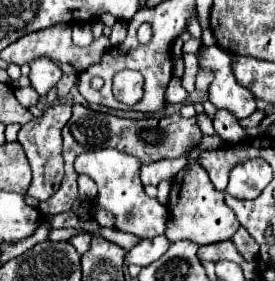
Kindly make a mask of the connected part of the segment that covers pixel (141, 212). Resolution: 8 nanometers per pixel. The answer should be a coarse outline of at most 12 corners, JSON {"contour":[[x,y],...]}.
{"contour":[[117,149],[76,157],[99,187],[93,205],[117,231],[151,239],[169,213],[145,195],[139,159]]}

